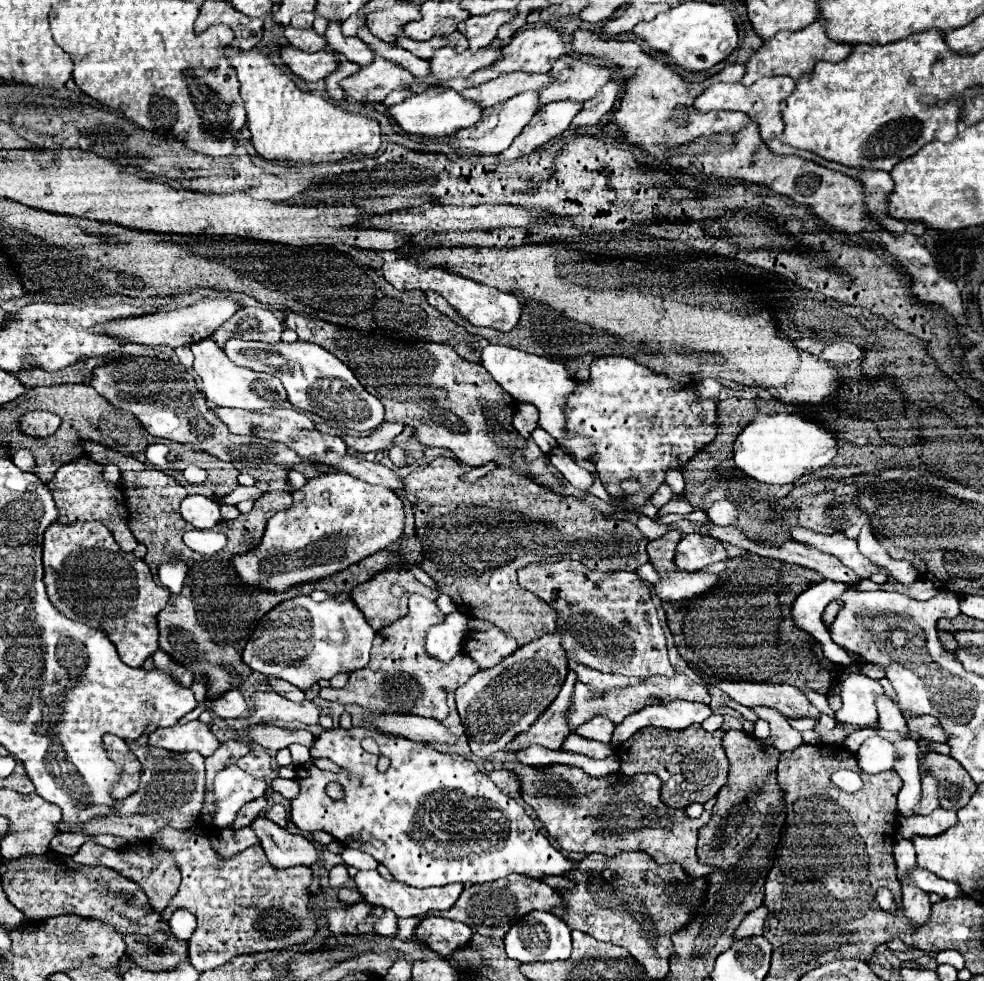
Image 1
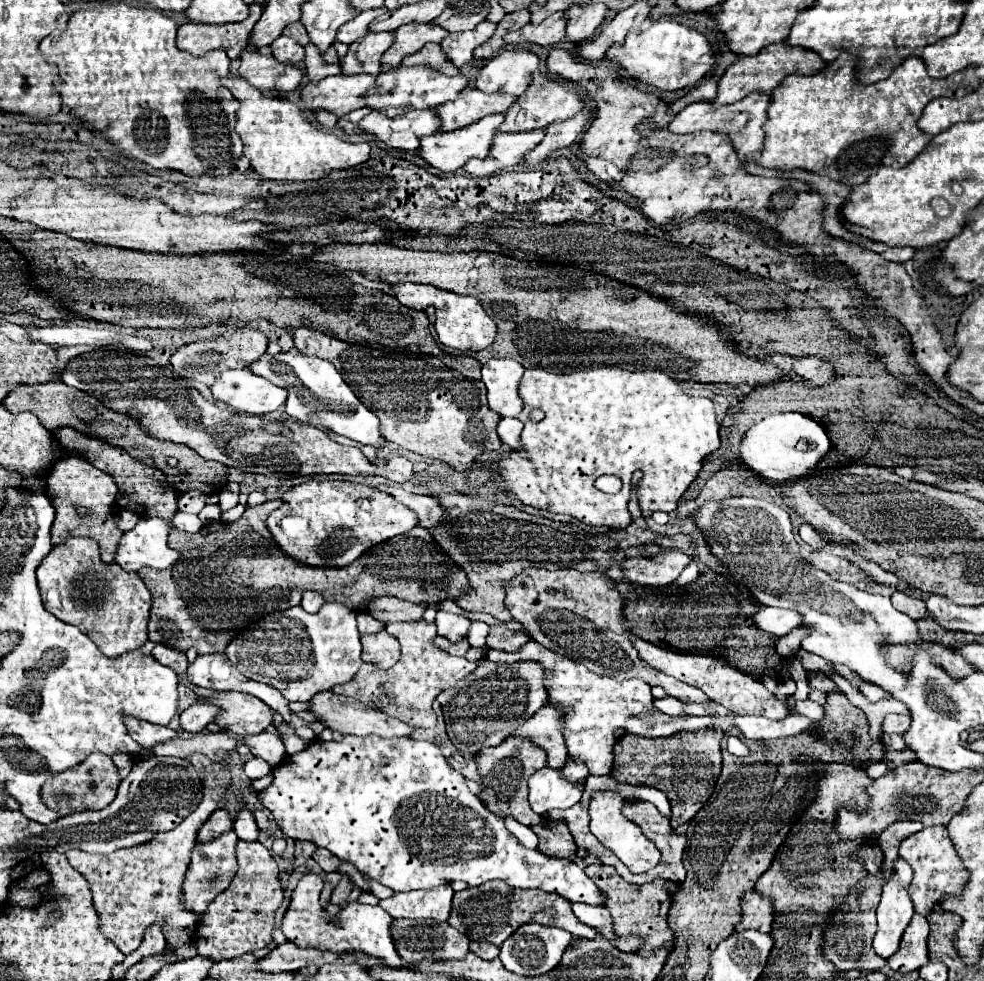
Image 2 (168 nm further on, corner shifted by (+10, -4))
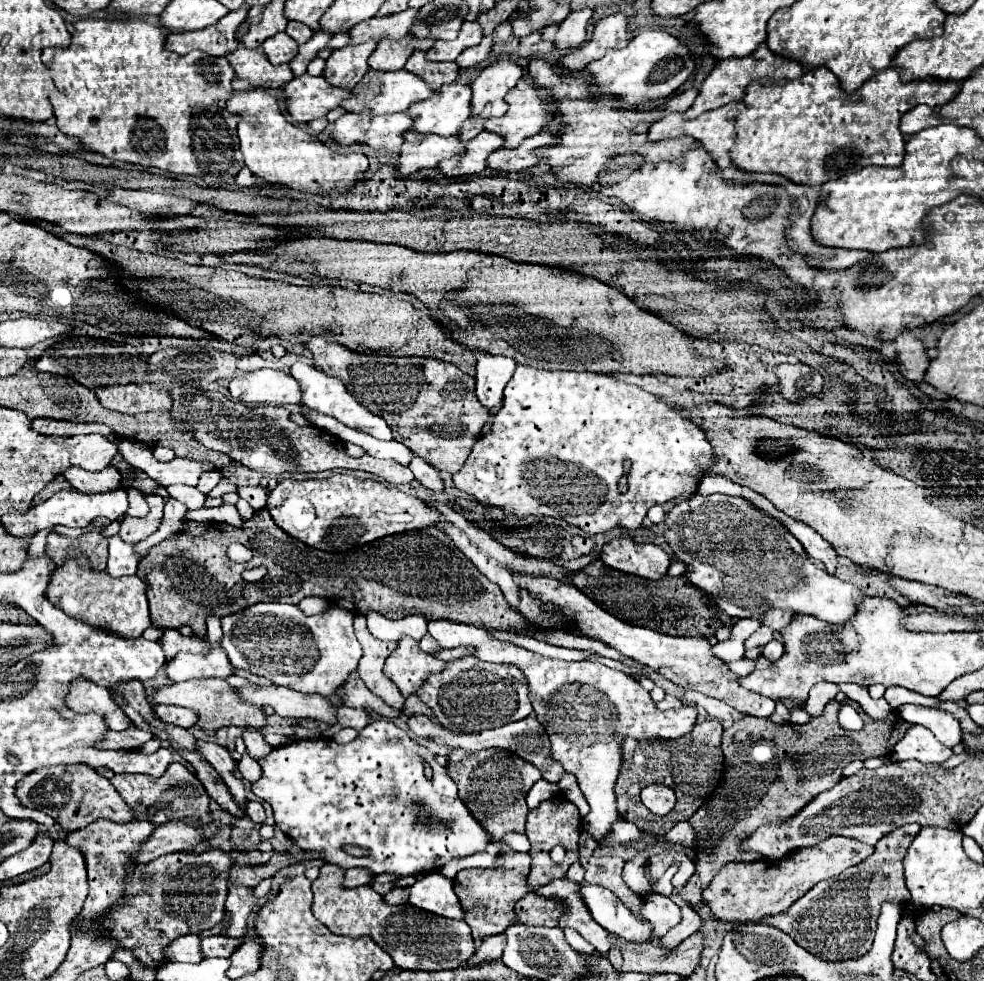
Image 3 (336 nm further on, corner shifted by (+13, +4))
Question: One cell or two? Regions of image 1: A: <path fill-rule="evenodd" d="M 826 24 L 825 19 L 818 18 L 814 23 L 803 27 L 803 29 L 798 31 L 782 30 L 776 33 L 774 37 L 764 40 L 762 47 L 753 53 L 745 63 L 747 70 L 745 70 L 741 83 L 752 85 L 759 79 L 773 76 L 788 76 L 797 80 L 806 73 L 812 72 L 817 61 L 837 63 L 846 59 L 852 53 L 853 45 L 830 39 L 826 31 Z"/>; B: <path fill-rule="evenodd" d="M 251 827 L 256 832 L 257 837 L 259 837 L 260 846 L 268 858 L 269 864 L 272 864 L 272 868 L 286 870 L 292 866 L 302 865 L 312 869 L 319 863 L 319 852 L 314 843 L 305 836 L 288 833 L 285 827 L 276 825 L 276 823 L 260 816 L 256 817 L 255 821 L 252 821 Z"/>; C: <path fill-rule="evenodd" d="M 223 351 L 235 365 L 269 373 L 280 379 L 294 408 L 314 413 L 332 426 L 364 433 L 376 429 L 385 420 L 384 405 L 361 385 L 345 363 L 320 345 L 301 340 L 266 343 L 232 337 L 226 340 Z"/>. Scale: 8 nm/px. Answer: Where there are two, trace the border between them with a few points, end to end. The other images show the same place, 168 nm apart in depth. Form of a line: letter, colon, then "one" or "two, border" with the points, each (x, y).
A: one
B: one
C: one

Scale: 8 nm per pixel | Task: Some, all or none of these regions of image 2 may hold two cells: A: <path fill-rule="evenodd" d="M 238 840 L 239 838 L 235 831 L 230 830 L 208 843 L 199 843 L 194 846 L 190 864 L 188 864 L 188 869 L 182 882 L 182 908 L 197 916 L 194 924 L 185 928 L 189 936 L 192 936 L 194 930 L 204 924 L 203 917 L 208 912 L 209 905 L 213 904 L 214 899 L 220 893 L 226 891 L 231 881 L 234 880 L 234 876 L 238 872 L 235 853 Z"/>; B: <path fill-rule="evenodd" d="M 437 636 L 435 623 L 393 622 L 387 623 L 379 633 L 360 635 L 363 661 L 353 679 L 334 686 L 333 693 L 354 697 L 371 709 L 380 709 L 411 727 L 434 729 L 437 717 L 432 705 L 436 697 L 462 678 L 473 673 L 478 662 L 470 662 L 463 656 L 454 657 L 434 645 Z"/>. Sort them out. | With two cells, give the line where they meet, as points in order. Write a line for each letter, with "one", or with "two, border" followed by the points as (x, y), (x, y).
A: one
B: two, border (384, 630), (399, 643), (399, 659), (386, 669), (378, 668), (370, 662), (363, 663)

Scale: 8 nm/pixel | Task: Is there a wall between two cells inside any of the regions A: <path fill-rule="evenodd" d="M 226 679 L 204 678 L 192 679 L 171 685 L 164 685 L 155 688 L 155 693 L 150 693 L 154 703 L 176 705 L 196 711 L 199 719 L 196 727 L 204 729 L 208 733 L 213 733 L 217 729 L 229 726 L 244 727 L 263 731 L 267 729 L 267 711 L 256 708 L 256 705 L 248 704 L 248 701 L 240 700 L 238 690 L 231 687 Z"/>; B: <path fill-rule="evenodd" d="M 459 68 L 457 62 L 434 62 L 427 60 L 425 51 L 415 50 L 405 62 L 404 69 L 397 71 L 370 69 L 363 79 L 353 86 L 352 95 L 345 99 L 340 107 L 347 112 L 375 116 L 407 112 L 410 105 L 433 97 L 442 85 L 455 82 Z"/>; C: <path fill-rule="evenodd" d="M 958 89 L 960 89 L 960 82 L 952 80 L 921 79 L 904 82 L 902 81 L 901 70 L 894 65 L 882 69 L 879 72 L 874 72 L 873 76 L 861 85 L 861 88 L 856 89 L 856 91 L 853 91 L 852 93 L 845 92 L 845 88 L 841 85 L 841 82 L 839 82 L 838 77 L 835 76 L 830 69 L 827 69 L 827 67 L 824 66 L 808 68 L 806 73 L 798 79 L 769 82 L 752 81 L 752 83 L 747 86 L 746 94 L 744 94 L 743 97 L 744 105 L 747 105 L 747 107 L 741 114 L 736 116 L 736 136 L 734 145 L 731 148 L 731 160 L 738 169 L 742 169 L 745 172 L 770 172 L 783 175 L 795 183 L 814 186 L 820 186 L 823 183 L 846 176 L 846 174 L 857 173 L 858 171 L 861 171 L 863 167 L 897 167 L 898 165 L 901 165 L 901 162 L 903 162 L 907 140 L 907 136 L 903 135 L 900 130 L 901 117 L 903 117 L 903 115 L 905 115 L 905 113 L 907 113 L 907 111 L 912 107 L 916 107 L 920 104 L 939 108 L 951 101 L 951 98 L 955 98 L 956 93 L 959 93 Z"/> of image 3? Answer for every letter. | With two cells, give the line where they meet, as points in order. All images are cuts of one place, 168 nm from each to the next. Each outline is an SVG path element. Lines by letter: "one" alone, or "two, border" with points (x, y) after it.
A: one
B: two, border (404, 68), (414, 72), (435, 90)
C: one

